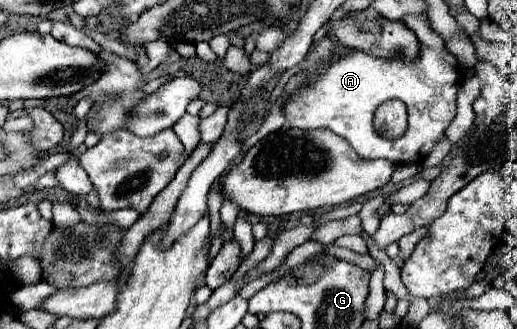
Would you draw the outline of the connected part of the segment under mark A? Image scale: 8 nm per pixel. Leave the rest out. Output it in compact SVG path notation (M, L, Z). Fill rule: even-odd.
M429 47L421 49L417 61L403 61L403 59L387 61L387 59L377 59L363 51L347 51L345 55L333 57L331 63L317 73L317 79L313 83L305 85L305 89L301 89L301 93L297 93L297 97L293 97L293 101L285 107L285 117L287 117L289 127L333 129L337 135L345 137L351 143L351 147L357 151L357 155L363 159L385 157L399 165L407 163L407 161L421 163L423 161L421 157L427 157L431 153L433 145L443 137L447 125L453 121L455 99L457 99L457 91L459 91L463 79L465 79L463 69L447 67L441 59L441 53L435 49L429 49ZM385 99L401 99L407 105L409 129L399 139L385 139L385 137L377 135L377 131L373 131L373 113Z

